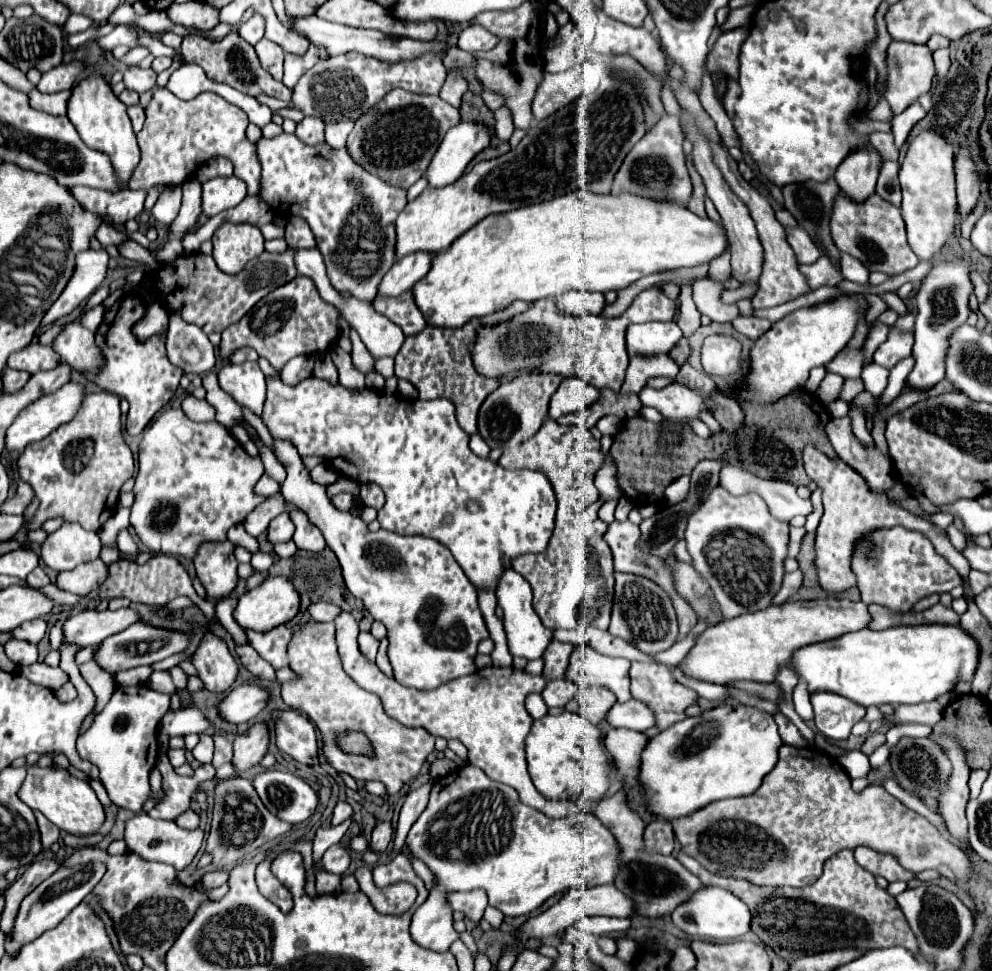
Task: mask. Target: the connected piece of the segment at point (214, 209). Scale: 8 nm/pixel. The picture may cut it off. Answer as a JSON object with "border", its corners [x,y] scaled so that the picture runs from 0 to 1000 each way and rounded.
{"border":[[[238,181],[214,183],[204,194],[206,194],[204,212],[208,222],[218,222],[220,218],[242,210],[248,202],[248,187]]]}

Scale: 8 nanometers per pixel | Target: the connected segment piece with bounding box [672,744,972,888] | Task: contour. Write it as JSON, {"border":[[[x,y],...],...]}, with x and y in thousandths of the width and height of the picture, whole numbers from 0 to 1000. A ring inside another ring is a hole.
{"border":[[[790,766],[786,770],[786,783],[782,791],[770,799],[768,809],[760,818],[718,826],[708,834],[681,842],[677,851],[681,865],[688,869],[688,875],[702,884],[712,896],[732,904],[754,906],[762,912],[810,915],[827,904],[831,888],[839,880],[851,873],[861,875],[865,871],[875,871],[883,877],[899,880],[905,884],[909,894],[921,900],[933,894],[944,894],[960,908],[974,908],[980,898],[980,890],[974,880],[960,867],[952,865],[944,851],[940,851],[931,840],[913,832],[889,809],[879,807],[869,816],[861,816],[853,793],[839,779],[823,770],[800,770]]]}

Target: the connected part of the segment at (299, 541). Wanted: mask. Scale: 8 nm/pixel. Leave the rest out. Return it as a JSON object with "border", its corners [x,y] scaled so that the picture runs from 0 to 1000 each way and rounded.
{"border":[[[294,523],[290,529],[292,529],[292,533],[294,533],[296,542],[298,542],[296,552],[294,552],[294,556],[298,558],[298,562],[300,562],[302,566],[310,566],[310,568],[323,568],[323,566],[327,566],[327,562],[329,562],[327,552],[325,552],[325,548],[310,536],[310,531],[308,531],[304,525],[300,525],[300,523]]]}

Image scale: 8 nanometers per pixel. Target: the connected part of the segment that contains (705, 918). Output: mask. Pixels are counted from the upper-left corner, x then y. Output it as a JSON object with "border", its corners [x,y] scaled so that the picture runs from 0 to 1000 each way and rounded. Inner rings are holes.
{"border":[[[714,912],[714,915],[704,917],[694,929],[683,933],[677,939],[677,947],[694,964],[704,964],[704,966],[714,966],[714,968],[742,968],[756,958],[758,941],[754,933],[746,925],[742,925],[738,919],[730,915]]]}

